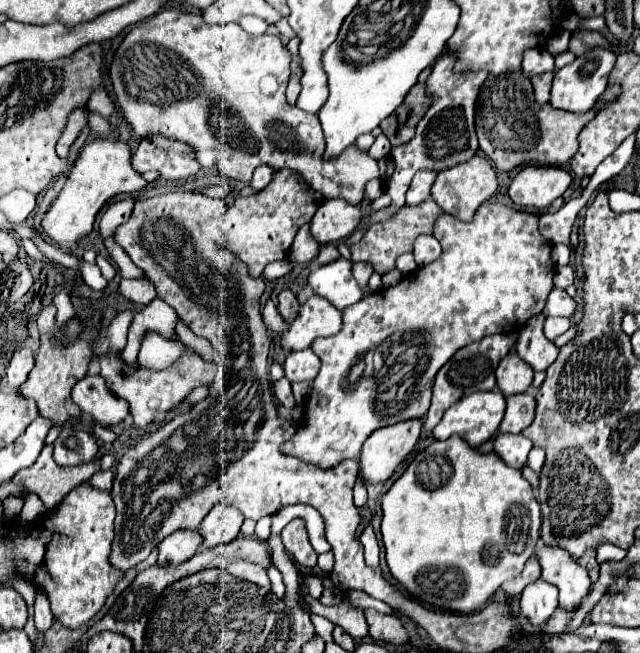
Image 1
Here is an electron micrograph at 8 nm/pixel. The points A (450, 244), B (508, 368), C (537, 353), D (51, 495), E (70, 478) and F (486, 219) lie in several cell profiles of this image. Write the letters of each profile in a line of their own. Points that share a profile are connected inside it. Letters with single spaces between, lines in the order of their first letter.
A F
B
C
D E

